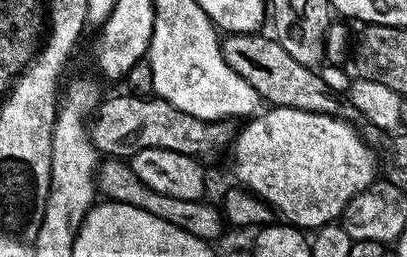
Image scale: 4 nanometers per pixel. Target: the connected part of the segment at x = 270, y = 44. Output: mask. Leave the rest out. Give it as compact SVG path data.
M232 32L221 37L223 60L256 90L259 101L276 108L291 108L292 110L308 110L316 114L328 114L329 116L339 116L342 120L351 122L357 121L359 115L357 110L352 107L339 93L332 91L328 86L324 86L321 75L315 69L308 66L300 66L284 46L274 39L273 35L262 36L258 32Z

